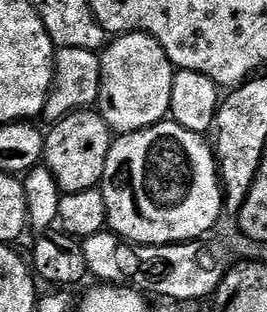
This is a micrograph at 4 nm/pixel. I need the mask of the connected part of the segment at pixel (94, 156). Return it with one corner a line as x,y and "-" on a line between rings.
91,108
76,110
54,123
45,135
45,165
53,172
63,194
93,190
102,183
105,164
113,148
113,131
102,114

